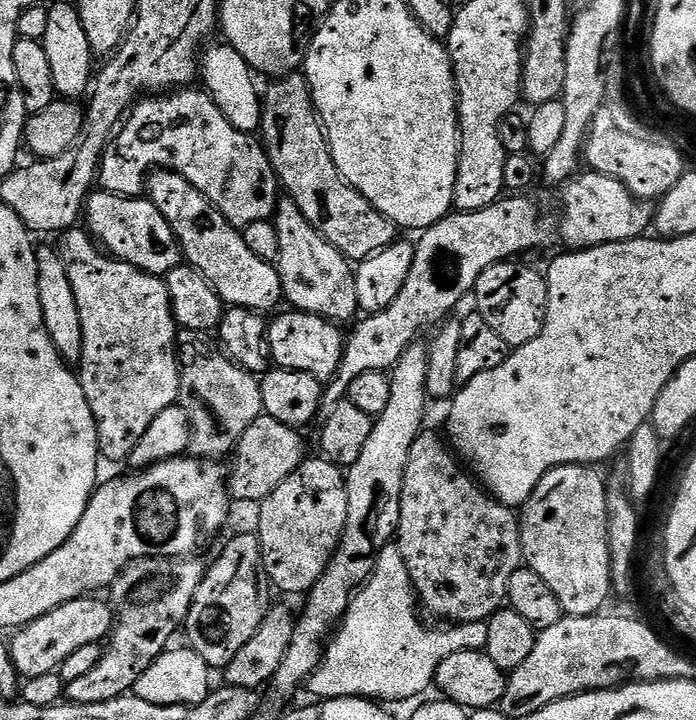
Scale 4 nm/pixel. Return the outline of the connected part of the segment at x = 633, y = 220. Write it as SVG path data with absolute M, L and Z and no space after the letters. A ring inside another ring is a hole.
M591 170L581 171L559 185L560 221L556 232L568 250L597 248L603 244L617 244L627 240L639 240L653 227L654 208L649 201L639 200L622 182L606 174Z

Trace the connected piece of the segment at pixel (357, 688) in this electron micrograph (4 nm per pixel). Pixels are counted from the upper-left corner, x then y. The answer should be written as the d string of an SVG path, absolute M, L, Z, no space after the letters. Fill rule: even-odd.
M393 542L381 550L376 557L376 570L363 588L353 595L352 601L344 611L344 619L329 639L322 662L314 670L312 677L306 681L306 688L313 692L317 701L337 700L360 696L363 700L388 702L384 700L412 700L420 696L429 687L433 687L436 671L450 657L459 651L484 651L486 646L487 623L470 622L451 626L431 628L420 621L421 609L418 597L412 589L412 579L406 570L406 562Z

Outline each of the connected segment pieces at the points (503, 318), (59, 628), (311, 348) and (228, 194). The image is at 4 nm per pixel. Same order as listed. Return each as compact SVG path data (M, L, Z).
M505 262L486 269L474 289L475 311L502 337L509 349L515 350L534 342L544 329L548 309L548 282L543 271L535 272L524 262Z
M89 594L78 598L74 602L66 602L58 606L58 610L50 610L50 614L42 614L34 622L19 629L11 637L10 649L13 666L24 680L38 678L38 674L50 674L57 671L74 650L82 646L100 644L109 639L114 613L112 605L107 599L96 600L95 595Z
M287 311L273 315L266 328L266 352L271 363L277 368L305 372L321 382L331 380L344 361L346 336L341 325L309 312Z
M189 86L137 99L118 131L104 145L99 187L116 196L139 197L146 188L146 174L171 169L186 178L234 227L242 230L254 222L272 220L278 181L263 143L255 135L234 130L212 97L196 90Z

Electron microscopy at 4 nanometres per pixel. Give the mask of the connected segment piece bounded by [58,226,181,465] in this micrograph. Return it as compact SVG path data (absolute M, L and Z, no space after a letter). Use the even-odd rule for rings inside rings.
M83 227L69 228L68 231L59 233L58 240L60 240L60 244L58 243L60 261L62 266L66 266L66 278L70 278L70 286L74 286L74 299L78 301L78 318L82 318L82 358L78 365L80 385L86 394L86 402L90 402L90 410L94 414L101 457L107 463L109 460L112 464L121 463L123 465L134 450L134 446L138 446L142 434L146 434L146 429L149 428L150 422L154 422L154 418L158 418L158 414L162 414L162 410L166 410L172 404L177 403L180 398L181 361L178 359L178 345L176 341L178 325L170 306L168 286L161 277L152 276L149 272L138 270L134 266L127 264L125 260L117 260L115 256L105 251Z

